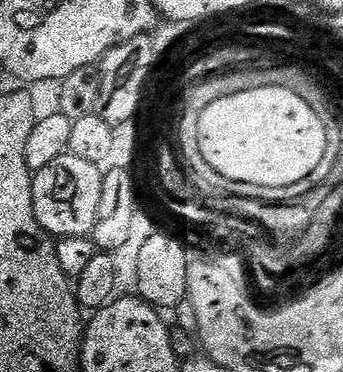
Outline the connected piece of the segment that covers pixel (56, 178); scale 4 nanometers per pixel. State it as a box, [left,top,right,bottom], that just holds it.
[31,152,104,239]

